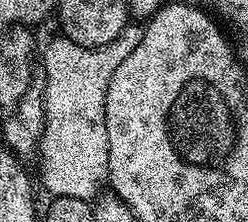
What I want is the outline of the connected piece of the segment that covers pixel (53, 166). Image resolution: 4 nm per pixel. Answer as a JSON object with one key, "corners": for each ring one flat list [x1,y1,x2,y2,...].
{"corners":[[128,22,127,28,109,45,82,47,58,37,41,51,45,69,45,133,39,142,39,175,48,196,94,200,108,182,109,133,105,129,105,93,117,65,141,45,143,27]]}

